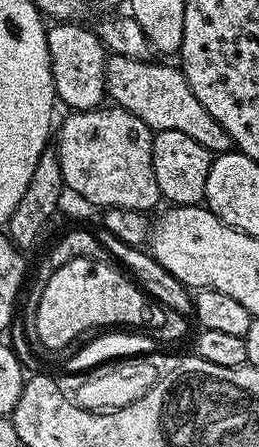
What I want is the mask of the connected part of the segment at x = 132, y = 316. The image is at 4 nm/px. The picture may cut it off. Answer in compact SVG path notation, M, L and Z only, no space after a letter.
M74 260L49 273L51 276L38 296L38 309L32 312L36 334L44 346L55 350L69 349L77 336L85 337L92 327L101 330L114 330L119 326L126 330L162 328L166 308L153 295L145 296L111 264L114 265L107 261Z

